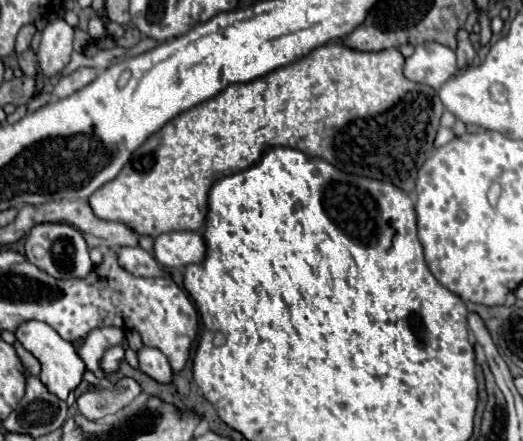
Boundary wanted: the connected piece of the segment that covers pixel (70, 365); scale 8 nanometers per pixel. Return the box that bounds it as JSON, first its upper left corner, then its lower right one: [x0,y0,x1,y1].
[16,320,84,400]

